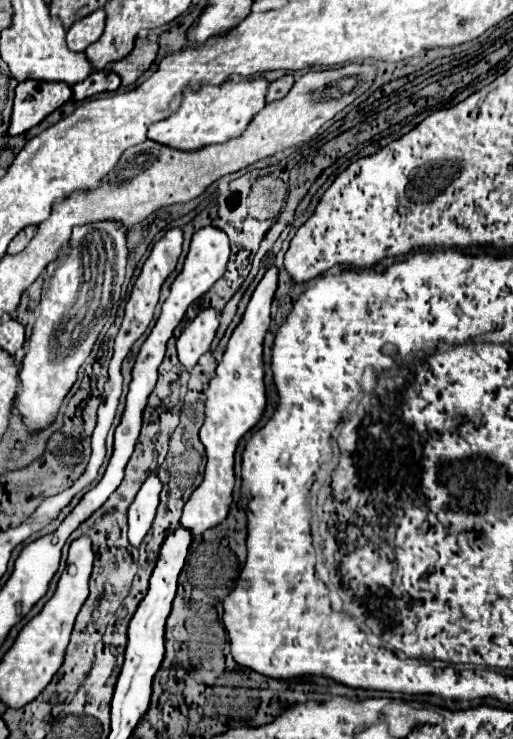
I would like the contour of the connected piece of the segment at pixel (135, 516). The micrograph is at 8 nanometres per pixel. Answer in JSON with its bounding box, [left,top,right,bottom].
[128,476,162,548]

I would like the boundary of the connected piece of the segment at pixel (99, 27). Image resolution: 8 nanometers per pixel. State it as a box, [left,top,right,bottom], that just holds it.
[66,10,106,52]

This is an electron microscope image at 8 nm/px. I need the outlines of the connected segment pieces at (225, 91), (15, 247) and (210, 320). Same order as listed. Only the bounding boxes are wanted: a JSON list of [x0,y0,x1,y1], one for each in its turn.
[[148,78,270,150],[8,226,36,254],[176,308,218,368]]

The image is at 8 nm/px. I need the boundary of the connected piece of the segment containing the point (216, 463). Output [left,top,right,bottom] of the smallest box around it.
[180,266,278,536]

